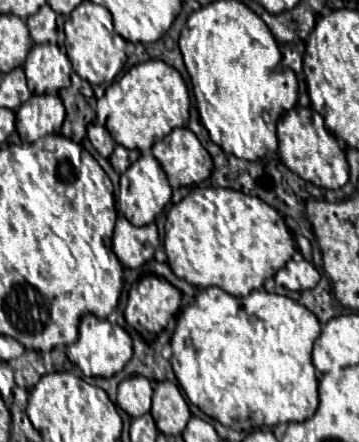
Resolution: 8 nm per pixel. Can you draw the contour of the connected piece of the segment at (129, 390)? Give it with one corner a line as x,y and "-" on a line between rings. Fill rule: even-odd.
130,376
118,384
118,404
132,418
138,418
150,410
152,384
144,376

